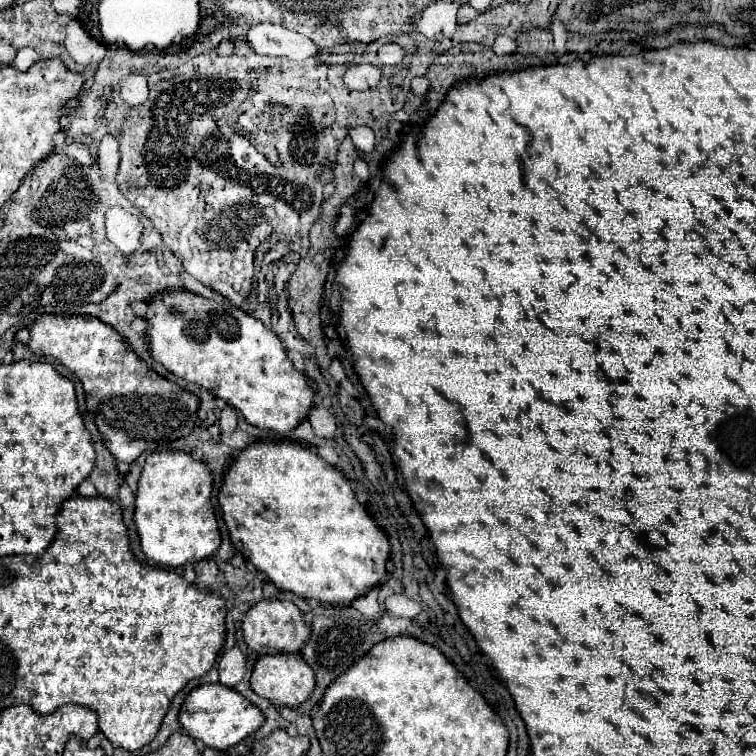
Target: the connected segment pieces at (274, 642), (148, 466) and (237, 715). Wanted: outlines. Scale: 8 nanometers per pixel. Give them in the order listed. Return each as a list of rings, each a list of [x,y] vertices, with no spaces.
[[[265,599],[265,601],[255,603],[245,613],[241,629],[243,629],[243,639],[247,647],[255,651],[257,655],[261,653],[267,653],[267,655],[299,653],[299,649],[305,645],[311,633],[311,627],[307,627],[307,623],[303,621],[303,613],[291,601],[277,601],[277,599],[269,599],[269,601]]]
[[[161,451],[151,453],[145,459],[143,471],[139,475],[139,489],[135,497],[135,513],[133,523],[137,527],[139,545],[141,551],[147,555],[147,559],[161,567],[183,567],[187,563],[197,563],[217,551],[221,545],[221,535],[217,529],[215,511],[211,505],[211,471],[203,461],[193,459],[185,451]]]
[[[205,683],[205,685],[191,689],[185,695],[185,701],[179,709],[177,719],[179,719],[179,725],[185,731],[189,731],[189,735],[193,739],[203,741],[203,745],[219,749],[219,751],[225,751],[225,749],[237,745],[247,735],[257,731],[259,725],[263,723],[263,715],[253,703],[249,703],[235,689],[223,687],[219,683]]]

